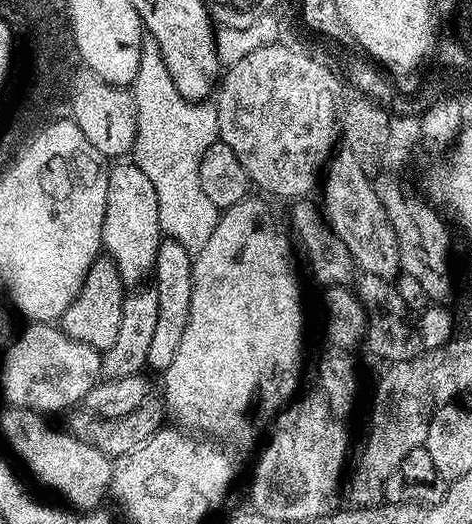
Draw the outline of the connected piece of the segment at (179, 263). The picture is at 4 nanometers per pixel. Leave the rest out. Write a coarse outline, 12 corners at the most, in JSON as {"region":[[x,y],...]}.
{"region":[[162,239],[151,287],[159,314],[147,365],[164,373],[191,314],[193,256]]}

